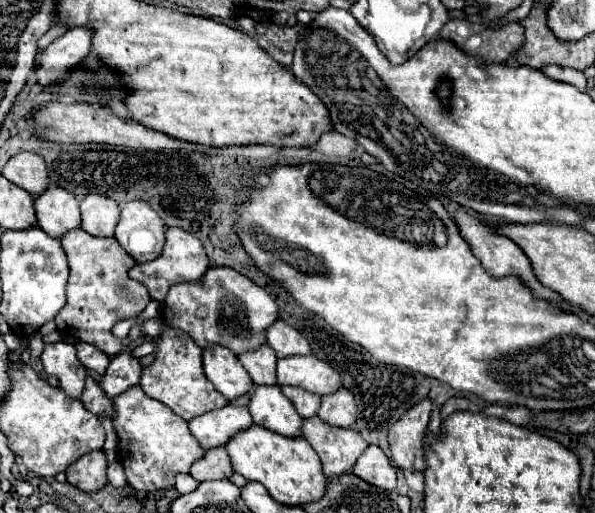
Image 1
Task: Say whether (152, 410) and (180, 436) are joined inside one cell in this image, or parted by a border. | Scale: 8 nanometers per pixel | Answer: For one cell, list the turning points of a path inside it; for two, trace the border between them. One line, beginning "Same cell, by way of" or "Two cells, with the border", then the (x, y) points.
Same cell, by way of (165, 428)

